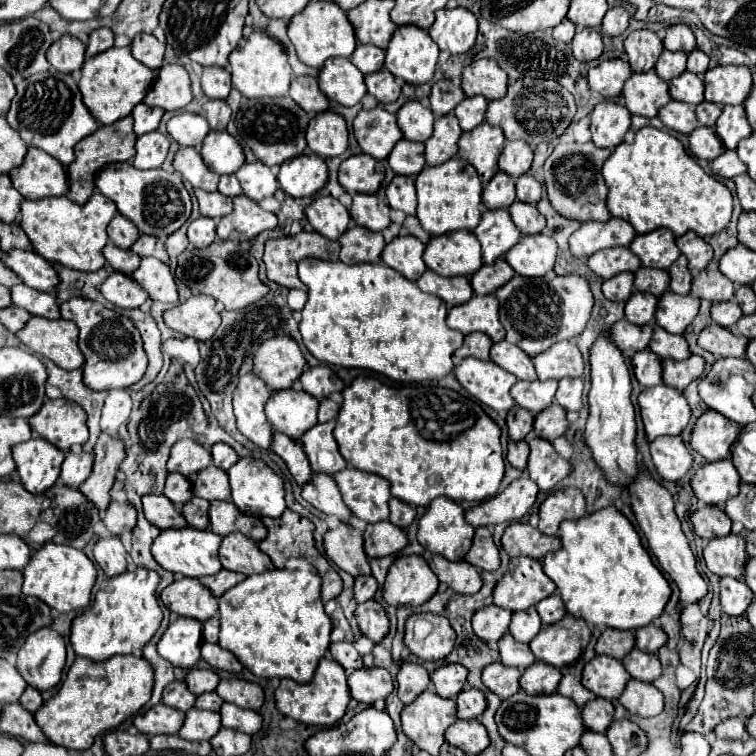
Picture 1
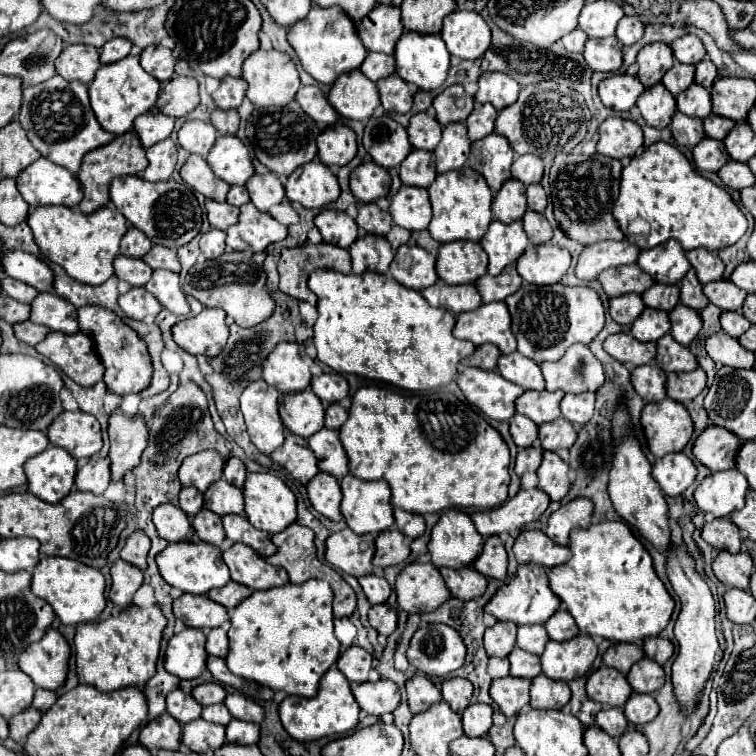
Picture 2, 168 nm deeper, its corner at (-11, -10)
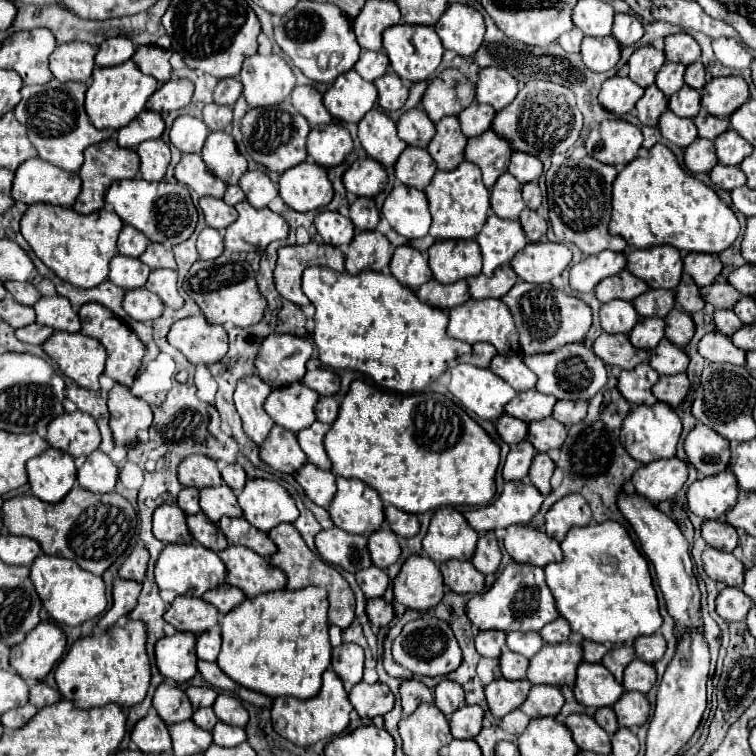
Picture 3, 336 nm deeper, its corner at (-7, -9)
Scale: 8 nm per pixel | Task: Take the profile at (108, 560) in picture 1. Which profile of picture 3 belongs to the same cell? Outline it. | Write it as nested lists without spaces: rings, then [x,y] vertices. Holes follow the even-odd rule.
[[[115,578],[113,580],[113,606],[105,612],[105,616],[99,620],[99,630],[107,630],[111,628],[121,616],[129,614],[135,604],[137,604],[137,596],[139,596],[141,584],[135,580],[125,580],[125,578]]]

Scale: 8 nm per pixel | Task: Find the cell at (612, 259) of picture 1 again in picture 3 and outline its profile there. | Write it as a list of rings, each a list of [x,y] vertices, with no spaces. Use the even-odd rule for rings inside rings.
[[[621,270],[615,276],[603,278],[603,282],[599,282],[599,286],[595,286],[595,296],[599,302],[609,302],[615,298],[621,300],[633,300],[639,294],[643,294],[649,286],[639,280],[637,276],[633,276],[629,270]]]

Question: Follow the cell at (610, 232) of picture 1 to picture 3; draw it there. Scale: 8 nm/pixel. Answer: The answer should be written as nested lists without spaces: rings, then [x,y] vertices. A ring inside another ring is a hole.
[[[603,250],[595,256],[585,256],[569,272],[569,284],[577,292],[591,292],[605,276],[613,276],[627,266],[623,252]]]

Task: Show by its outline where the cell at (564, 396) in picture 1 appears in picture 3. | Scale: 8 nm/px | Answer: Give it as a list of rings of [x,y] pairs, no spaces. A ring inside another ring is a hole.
[[[559,400],[553,408],[553,418],[565,424],[567,428],[581,422],[587,414],[587,402],[585,400]]]

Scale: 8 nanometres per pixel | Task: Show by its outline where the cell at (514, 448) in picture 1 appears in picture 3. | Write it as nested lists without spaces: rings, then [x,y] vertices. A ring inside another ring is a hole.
[[[523,440],[521,444],[513,446],[511,452],[507,454],[507,460],[503,466],[503,478],[505,480],[521,480],[523,476],[527,476],[533,456],[535,456],[535,448],[531,446],[529,440]]]

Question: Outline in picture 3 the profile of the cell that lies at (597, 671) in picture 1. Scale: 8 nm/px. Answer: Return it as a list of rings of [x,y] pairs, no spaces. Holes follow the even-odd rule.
[[[581,662],[573,690],[577,702],[595,708],[613,706],[623,694],[623,686],[605,666],[589,662]]]

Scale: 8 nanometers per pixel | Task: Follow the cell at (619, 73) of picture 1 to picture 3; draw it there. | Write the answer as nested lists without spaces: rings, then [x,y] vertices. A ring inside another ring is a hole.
[[[613,76],[603,82],[599,92],[599,104],[609,112],[625,114],[635,108],[641,96],[643,96],[643,90],[631,78]]]

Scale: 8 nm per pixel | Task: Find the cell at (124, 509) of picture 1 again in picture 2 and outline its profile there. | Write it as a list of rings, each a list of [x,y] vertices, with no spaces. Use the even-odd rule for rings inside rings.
[[[135,531],[129,539],[127,545],[121,551],[121,559],[131,563],[133,567],[145,571],[147,569],[147,553],[151,549],[151,541],[147,539],[147,535],[143,531]]]

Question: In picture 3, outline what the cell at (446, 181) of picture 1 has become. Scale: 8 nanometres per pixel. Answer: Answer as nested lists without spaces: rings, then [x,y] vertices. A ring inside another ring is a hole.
[[[461,162],[451,172],[435,172],[435,178],[431,178],[425,194],[433,216],[429,234],[435,240],[471,240],[481,232],[489,212],[489,192],[481,182],[479,166],[471,162]]]

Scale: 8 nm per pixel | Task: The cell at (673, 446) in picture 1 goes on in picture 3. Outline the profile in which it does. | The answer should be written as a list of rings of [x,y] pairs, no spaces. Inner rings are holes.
[[[667,458],[641,466],[631,478],[635,490],[653,504],[673,498],[687,482],[687,464],[683,460]]]

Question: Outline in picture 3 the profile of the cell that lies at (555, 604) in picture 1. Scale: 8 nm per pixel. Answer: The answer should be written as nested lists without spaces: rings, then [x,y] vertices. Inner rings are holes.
[[[555,618],[553,622],[549,622],[547,626],[543,626],[543,630],[539,630],[541,638],[547,644],[559,644],[559,642],[567,642],[569,634],[571,634],[571,626],[565,618]]]

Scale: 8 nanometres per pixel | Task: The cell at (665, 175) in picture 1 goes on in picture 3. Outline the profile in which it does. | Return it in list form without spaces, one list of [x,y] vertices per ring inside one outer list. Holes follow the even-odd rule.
[[[655,144],[645,158],[629,162],[613,182],[613,212],[609,232],[619,234],[635,248],[671,244],[679,252],[719,254],[739,236],[739,220],[713,188],[687,174],[675,154]]]

